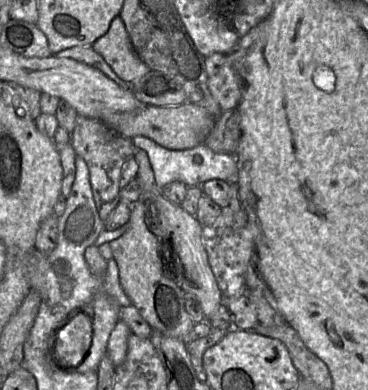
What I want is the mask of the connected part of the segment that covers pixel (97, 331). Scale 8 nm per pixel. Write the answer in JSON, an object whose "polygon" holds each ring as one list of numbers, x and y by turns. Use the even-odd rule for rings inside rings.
{"polygon":[[99,292,89,304,75,311,75,316,77,313,84,314,85,321,91,328,91,345,82,363,75,368,65,369,66,371,96,372,100,361,107,354,111,332,120,320,120,308,120,304,114,297]]}

